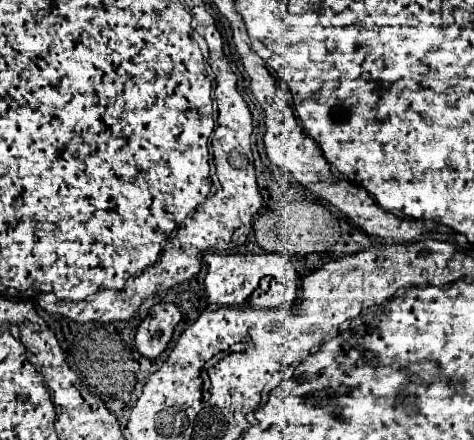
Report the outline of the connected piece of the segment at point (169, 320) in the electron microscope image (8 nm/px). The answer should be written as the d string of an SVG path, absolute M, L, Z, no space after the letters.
M171 302L155 304L135 334L137 350L147 358L157 358L171 342L173 330L181 320L181 312Z

